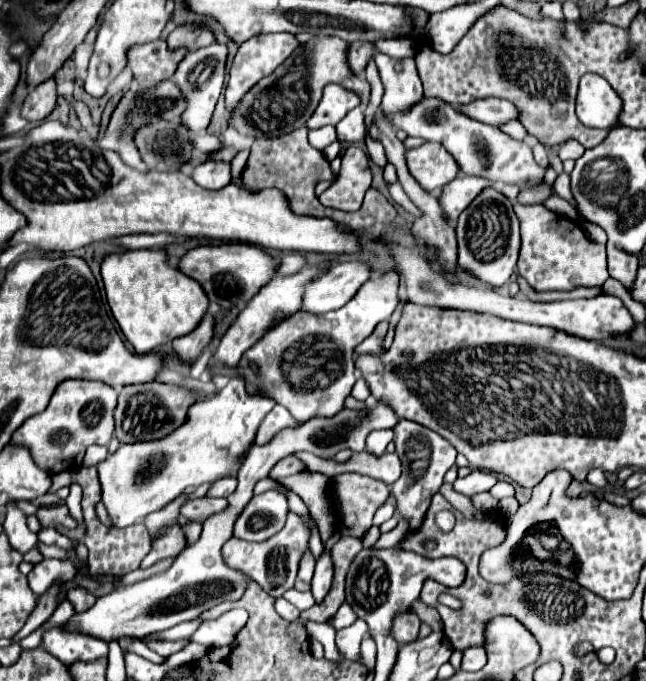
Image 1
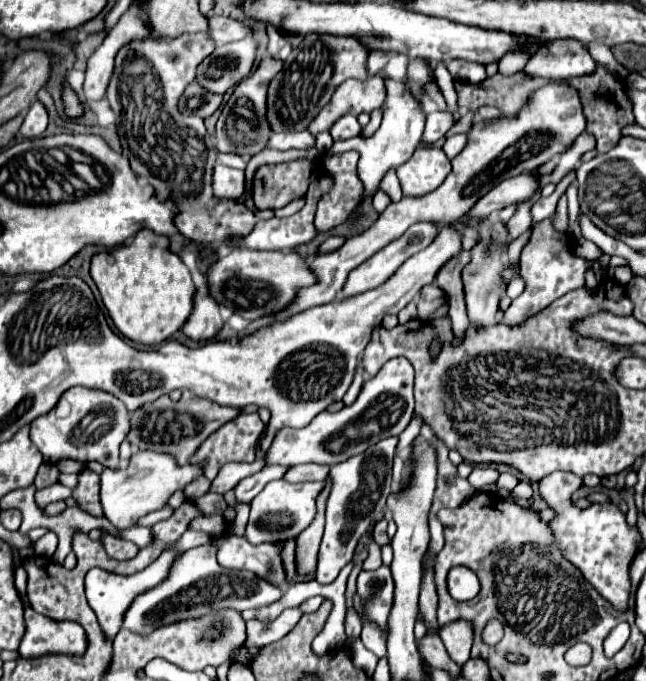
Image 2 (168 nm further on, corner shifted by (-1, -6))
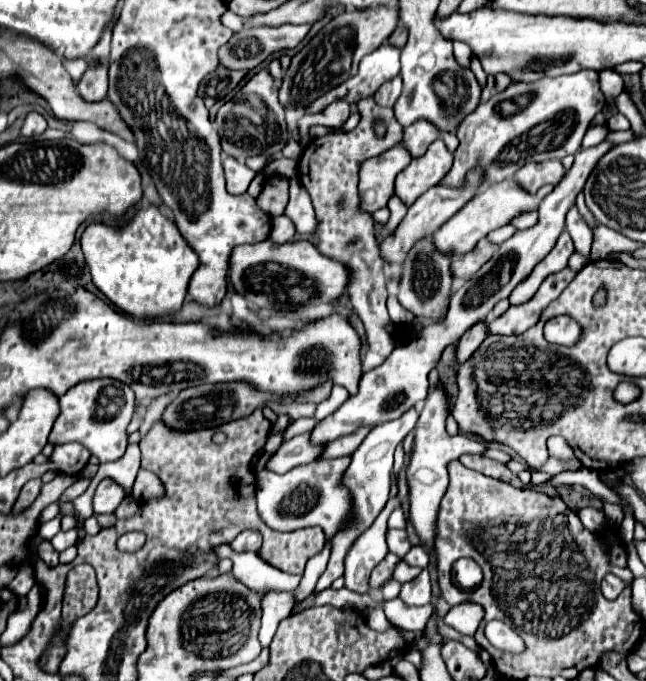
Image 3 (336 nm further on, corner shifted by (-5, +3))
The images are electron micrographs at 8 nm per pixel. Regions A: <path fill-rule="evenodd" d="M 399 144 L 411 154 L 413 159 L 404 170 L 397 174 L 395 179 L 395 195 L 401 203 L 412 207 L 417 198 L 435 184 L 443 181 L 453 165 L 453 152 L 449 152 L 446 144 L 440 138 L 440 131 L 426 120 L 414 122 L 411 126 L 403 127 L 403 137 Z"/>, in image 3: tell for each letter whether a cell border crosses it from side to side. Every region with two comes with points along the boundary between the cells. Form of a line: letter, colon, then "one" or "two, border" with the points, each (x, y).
A: two, border (439, 138), (419, 157), (413, 159)

